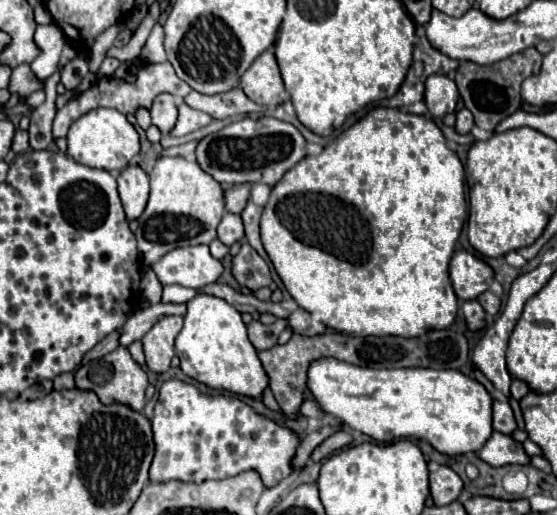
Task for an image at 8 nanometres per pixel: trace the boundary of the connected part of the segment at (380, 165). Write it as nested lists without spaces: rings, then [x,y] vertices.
[[[376,107],[372,109],[362,121],[350,127],[344,135],[340,135],[334,143],[324,147],[320,155],[304,157],[298,161],[274,187],[270,199],[264,207],[260,219],[262,231],[262,245],[280,275],[284,287],[292,295],[292,299],[312,315],[312,319],[322,321],[326,327],[338,333],[354,333],[360,337],[384,337],[384,335],[398,335],[398,337],[420,337],[432,329],[446,329],[454,323],[458,311],[458,299],[454,295],[450,277],[448,277],[448,263],[454,253],[458,235],[462,231],[466,219],[466,191],[464,191],[464,165],[446,147],[446,139],[438,125],[426,117],[402,113],[400,109],[386,109]]]

